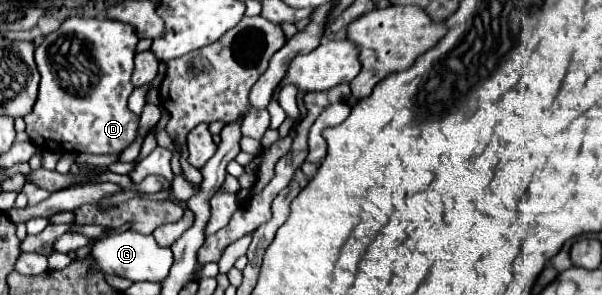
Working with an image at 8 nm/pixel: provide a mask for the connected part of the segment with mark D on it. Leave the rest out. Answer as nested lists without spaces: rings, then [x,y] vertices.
[[[67,18],[57,32],[45,36],[43,44],[39,44],[39,48],[35,50],[35,62],[41,74],[39,96],[31,114],[25,116],[27,134],[39,150],[119,154],[135,140],[139,116],[135,116],[127,108],[127,98],[133,92],[131,72],[133,72],[133,56],[135,56],[137,40],[139,38],[131,26],[105,18],[101,20]]]

